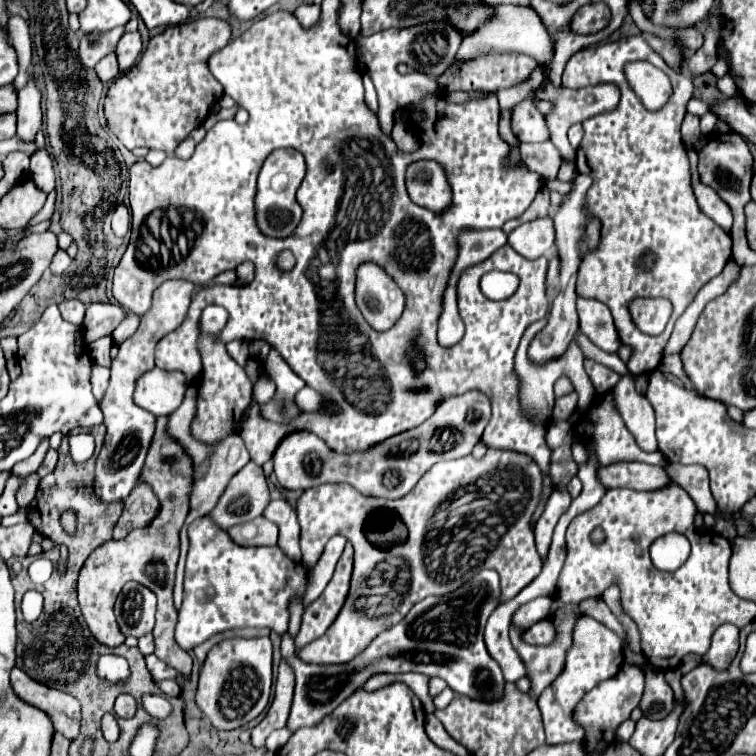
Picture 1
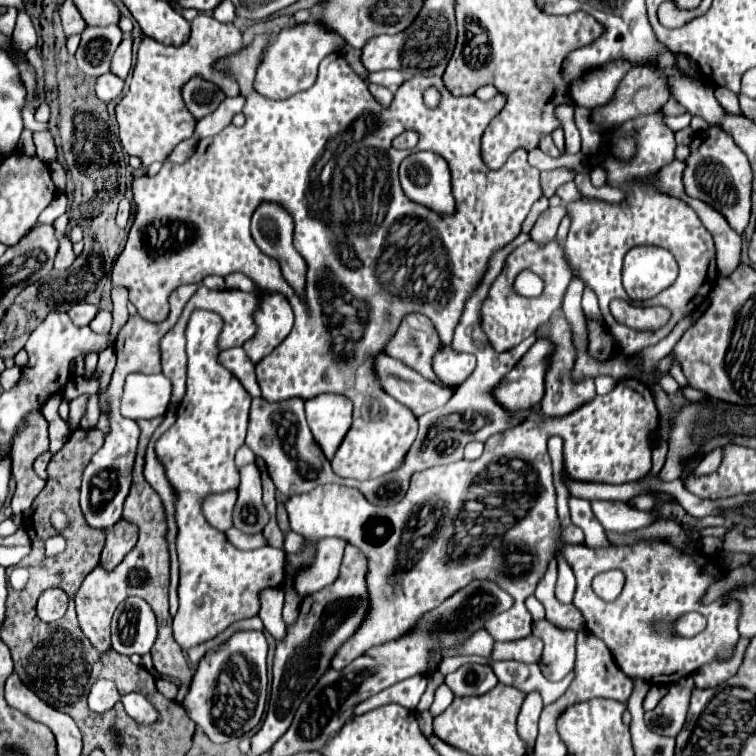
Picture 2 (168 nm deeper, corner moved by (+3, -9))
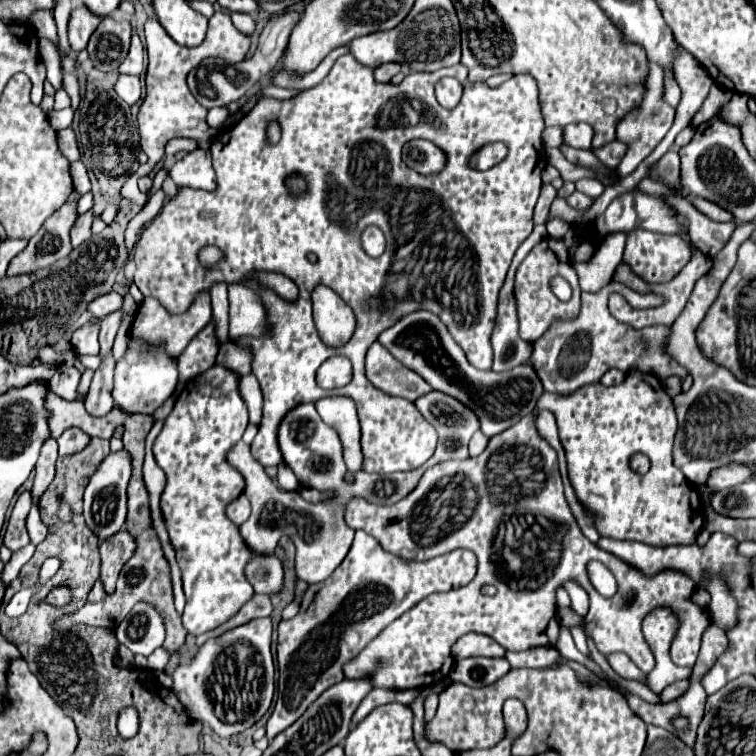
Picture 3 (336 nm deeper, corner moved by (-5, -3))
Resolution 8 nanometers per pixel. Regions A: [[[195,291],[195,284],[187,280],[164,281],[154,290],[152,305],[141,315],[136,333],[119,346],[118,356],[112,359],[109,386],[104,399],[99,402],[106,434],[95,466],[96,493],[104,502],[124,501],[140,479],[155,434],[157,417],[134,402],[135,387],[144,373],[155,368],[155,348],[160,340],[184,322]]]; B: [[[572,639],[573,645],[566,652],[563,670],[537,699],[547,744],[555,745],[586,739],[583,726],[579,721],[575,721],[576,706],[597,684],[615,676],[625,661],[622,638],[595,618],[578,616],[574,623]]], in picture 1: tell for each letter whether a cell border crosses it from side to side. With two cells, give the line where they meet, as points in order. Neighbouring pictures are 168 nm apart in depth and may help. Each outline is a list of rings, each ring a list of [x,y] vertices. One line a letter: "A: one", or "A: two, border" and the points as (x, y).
A: one
B: one

